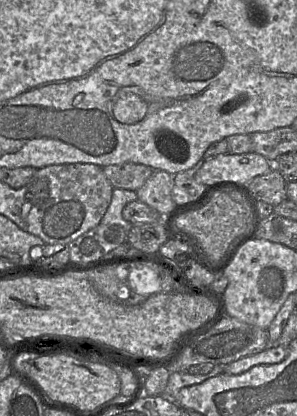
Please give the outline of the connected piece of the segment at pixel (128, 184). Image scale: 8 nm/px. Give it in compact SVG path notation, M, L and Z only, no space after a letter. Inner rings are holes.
M123 163L103 167L103 171L114 188L136 192L157 170L143 164Z

